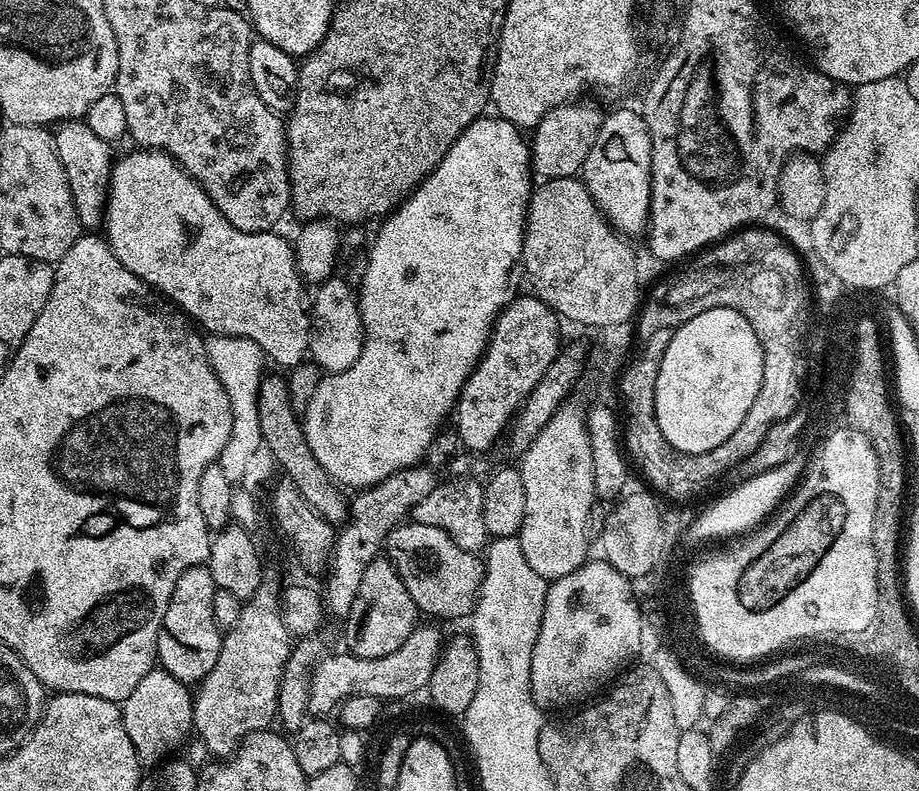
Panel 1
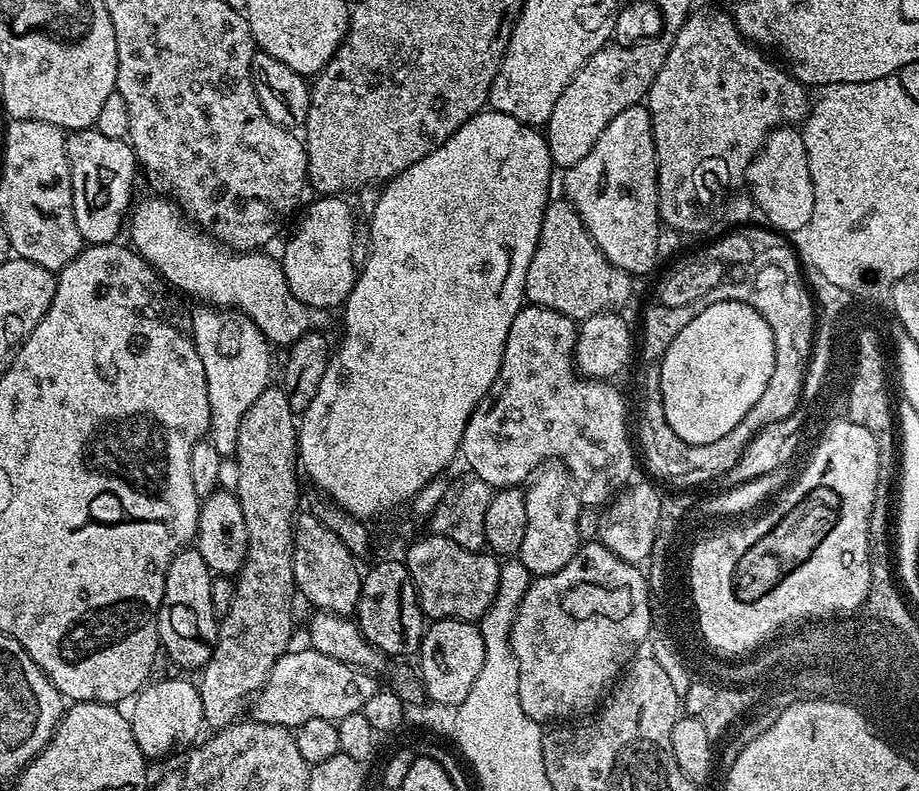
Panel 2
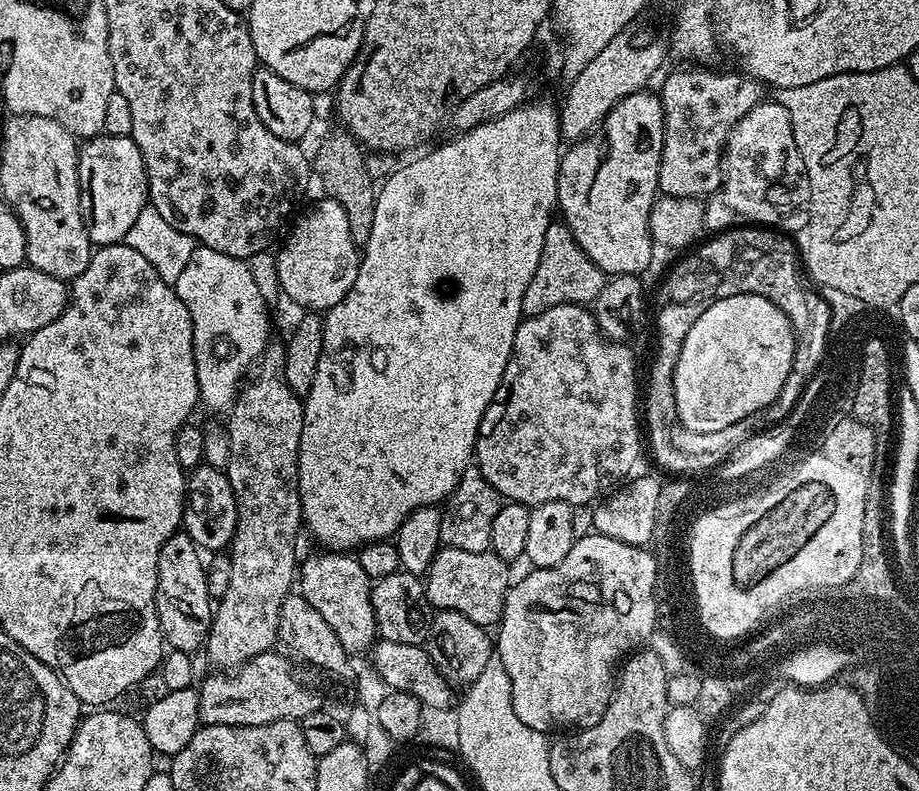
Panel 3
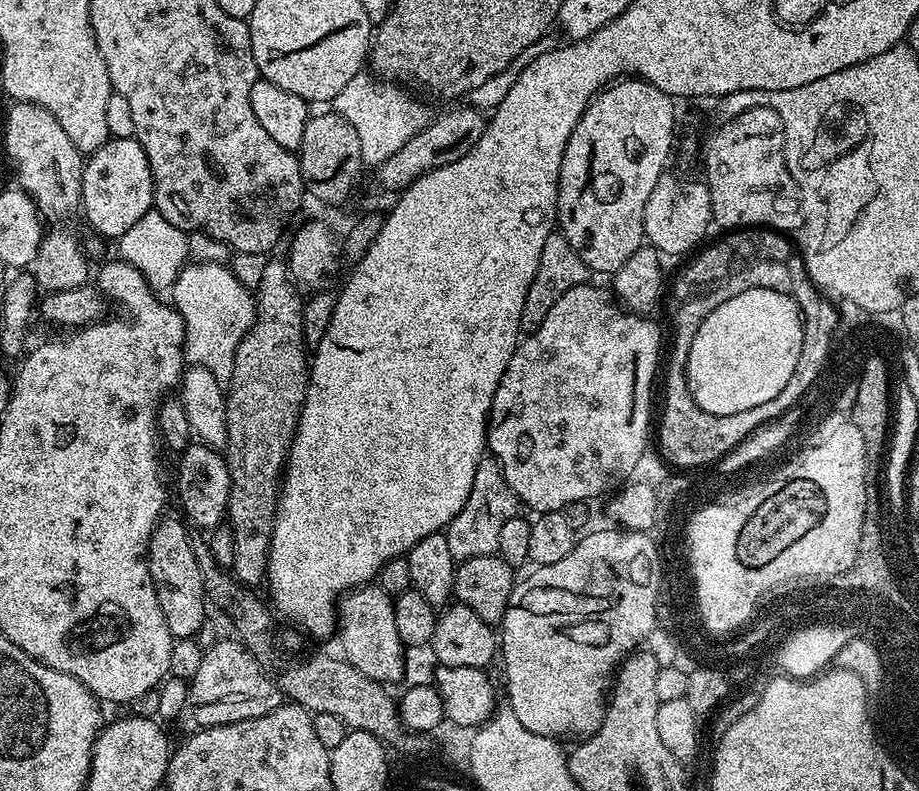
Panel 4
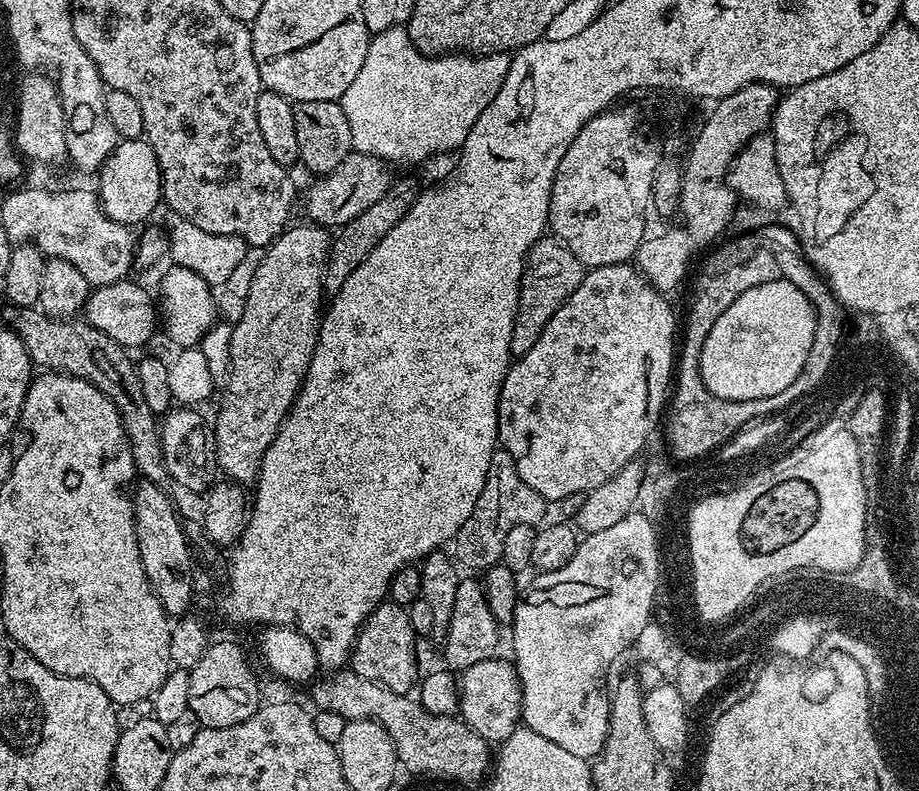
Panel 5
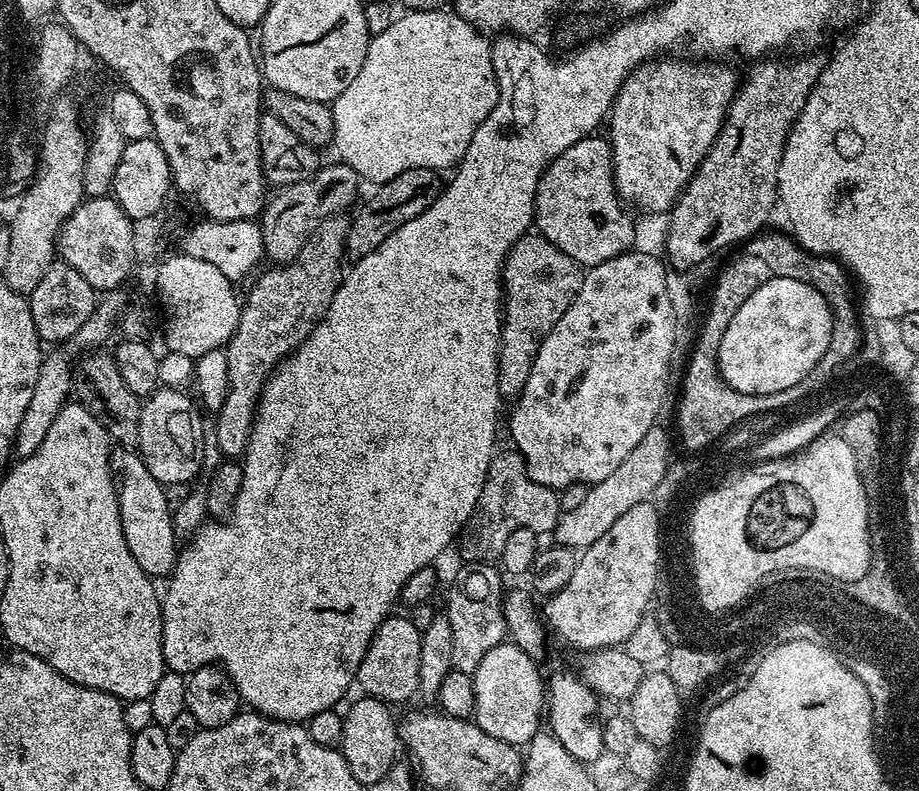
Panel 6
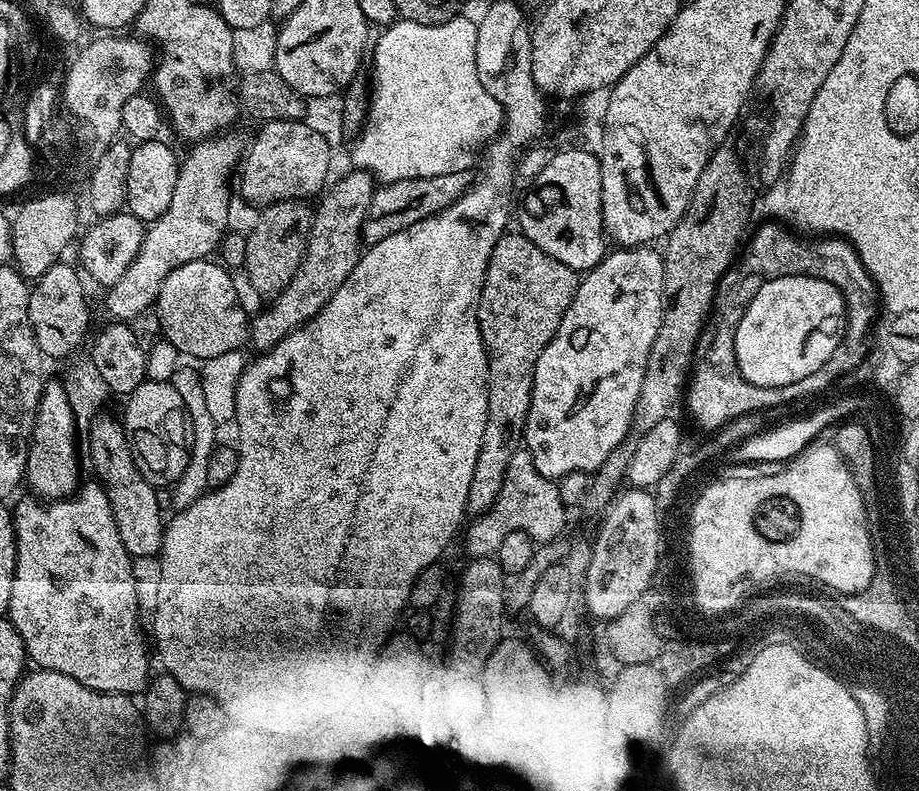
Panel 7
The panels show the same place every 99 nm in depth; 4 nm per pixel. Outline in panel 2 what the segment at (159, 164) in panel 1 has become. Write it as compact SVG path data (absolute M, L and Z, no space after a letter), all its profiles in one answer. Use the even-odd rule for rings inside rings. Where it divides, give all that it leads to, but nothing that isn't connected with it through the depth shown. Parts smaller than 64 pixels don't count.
M152 194L149 200L144 200L139 204L140 201L131 209L130 223L126 228L126 232L132 235L131 247L135 248L141 258L156 269L177 293L183 294L185 297L197 296L200 302L208 306L230 308L246 314L258 326L258 330L262 330L262 334L272 346L277 346L276 344L292 345L298 341L298 338L313 331L314 309L309 305L304 305L290 292L281 261L275 255L274 257L267 256L267 251L264 250L234 252L230 248L225 248L208 233L196 227L181 212L175 202L163 195Z

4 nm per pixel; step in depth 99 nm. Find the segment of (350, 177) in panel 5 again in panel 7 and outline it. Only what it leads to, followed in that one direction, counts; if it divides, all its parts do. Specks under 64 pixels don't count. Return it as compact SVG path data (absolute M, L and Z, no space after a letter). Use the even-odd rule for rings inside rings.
M283 200L261 207L260 217L252 232L249 232L245 239L245 256L242 271L248 275L248 284L260 296L274 298L294 278L298 266L304 257L304 251L308 245L308 231L312 225L313 209L307 208L309 205L302 200Z

